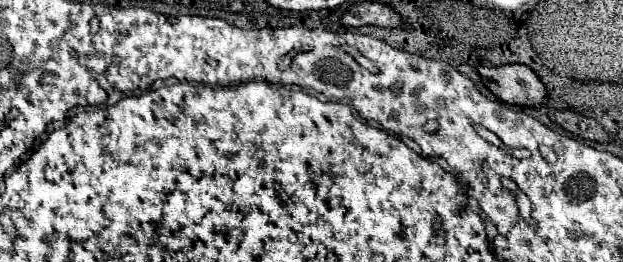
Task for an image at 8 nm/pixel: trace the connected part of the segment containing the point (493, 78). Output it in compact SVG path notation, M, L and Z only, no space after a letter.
M506 64L498 68L478 70L484 84L506 104L542 106L546 104L546 88L542 80L524 64Z

